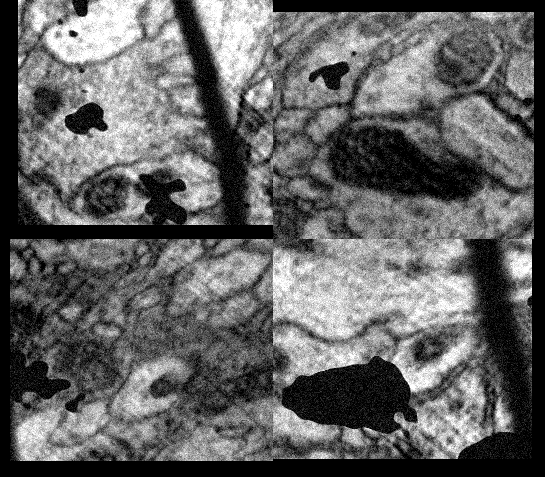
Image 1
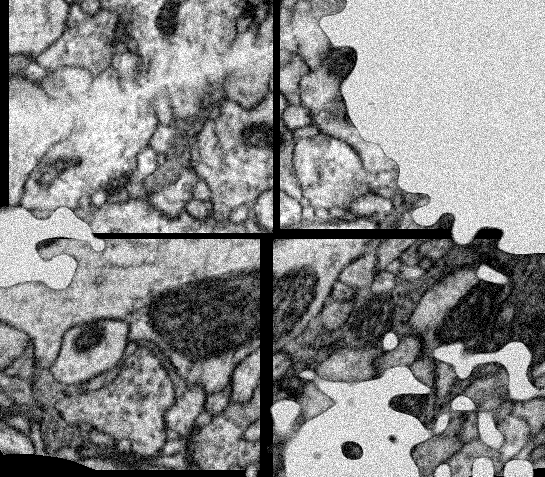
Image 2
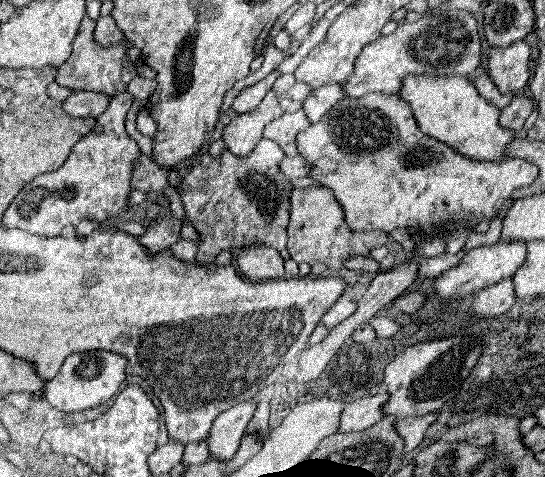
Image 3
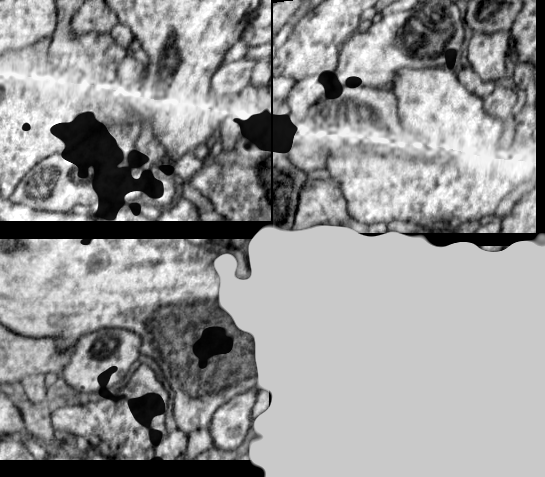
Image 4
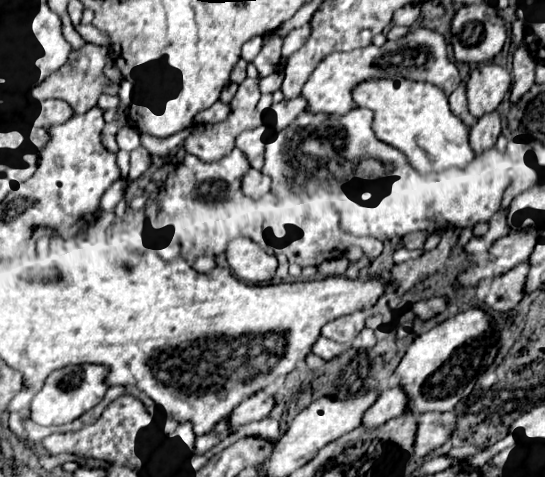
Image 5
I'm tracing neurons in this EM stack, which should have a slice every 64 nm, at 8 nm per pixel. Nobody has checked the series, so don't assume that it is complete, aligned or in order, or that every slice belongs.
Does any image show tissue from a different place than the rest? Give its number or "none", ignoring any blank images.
none

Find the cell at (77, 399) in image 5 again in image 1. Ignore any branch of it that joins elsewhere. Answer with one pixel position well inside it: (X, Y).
(422, 366)

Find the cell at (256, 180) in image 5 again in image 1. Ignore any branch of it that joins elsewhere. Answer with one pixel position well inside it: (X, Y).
(307, 187)

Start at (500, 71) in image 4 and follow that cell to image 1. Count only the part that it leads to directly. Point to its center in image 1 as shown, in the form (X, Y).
(526, 72)

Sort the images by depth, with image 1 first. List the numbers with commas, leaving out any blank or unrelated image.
1, 4, 3, 2, 5

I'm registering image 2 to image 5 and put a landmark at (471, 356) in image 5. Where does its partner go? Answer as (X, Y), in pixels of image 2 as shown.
(492, 291)

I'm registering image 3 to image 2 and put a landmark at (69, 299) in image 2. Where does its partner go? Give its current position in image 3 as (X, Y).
(64, 331)

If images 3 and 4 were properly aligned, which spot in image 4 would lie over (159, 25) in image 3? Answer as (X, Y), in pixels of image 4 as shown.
(145, 6)

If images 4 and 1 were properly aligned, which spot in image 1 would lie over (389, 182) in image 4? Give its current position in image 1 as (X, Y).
(390, 211)

